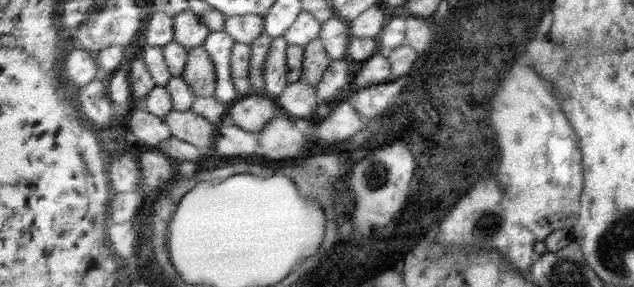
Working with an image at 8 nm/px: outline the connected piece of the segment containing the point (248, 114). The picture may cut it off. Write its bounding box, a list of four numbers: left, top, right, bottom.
[228,94,281,134]

